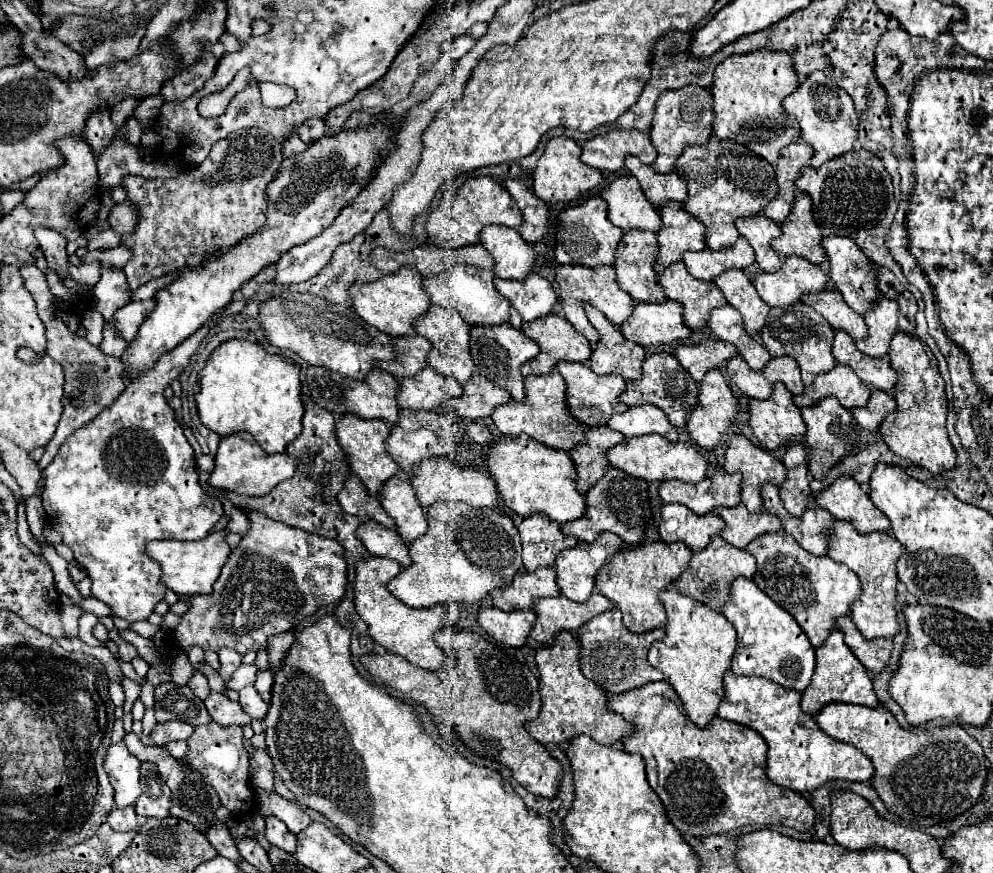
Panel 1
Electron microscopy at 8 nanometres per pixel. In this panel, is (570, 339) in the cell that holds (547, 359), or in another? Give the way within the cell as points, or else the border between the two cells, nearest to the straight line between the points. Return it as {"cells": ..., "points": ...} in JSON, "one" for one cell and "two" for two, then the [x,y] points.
{"cells":"one","points":[[556,347]]}

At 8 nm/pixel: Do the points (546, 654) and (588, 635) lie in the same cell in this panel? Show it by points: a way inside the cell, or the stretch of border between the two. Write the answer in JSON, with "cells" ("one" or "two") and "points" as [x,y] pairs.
{"cells":"two","points":[[575,633],[580,643],[579,667],[583,675],[594,681],[605,693],[608,693],[608,696]]}

